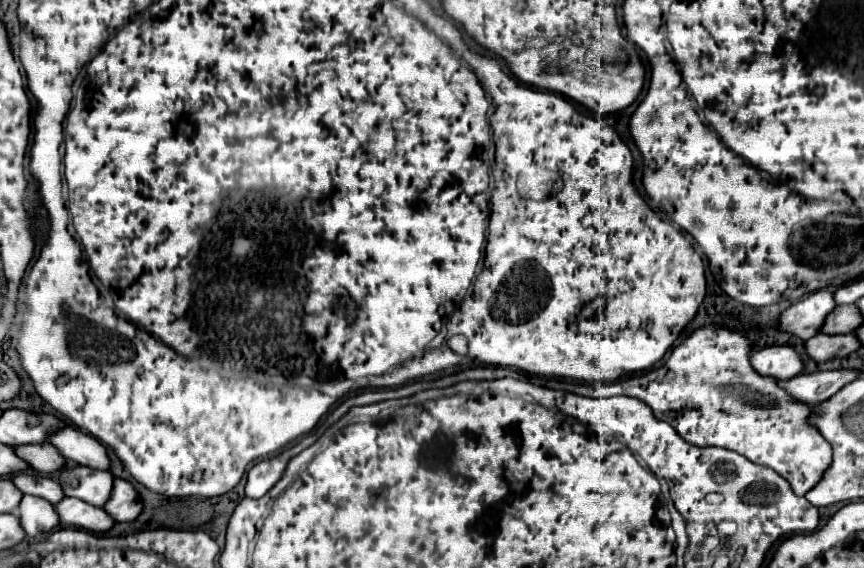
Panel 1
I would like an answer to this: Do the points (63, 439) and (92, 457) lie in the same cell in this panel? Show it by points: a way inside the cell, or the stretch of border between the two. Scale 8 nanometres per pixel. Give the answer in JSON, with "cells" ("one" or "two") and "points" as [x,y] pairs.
{"cells":"one","points":[[78,447]]}

